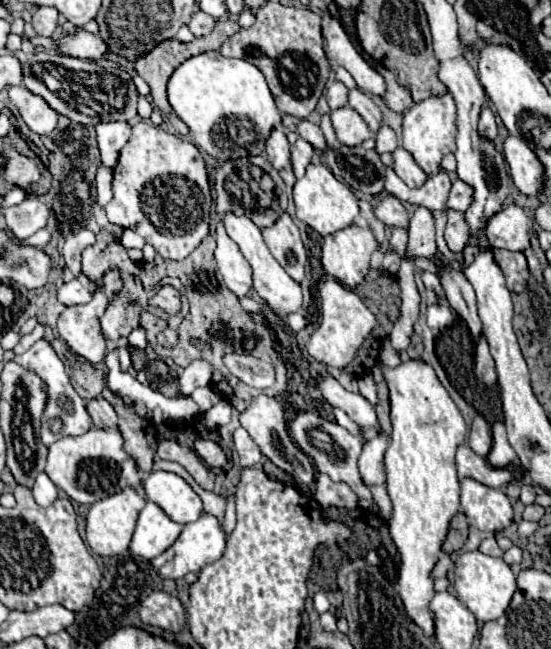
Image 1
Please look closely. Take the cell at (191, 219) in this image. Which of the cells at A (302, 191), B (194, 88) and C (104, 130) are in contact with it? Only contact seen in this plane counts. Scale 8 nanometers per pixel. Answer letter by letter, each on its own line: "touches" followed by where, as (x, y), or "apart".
A: apart
B: touches (192, 143)
C: touches (122, 148)

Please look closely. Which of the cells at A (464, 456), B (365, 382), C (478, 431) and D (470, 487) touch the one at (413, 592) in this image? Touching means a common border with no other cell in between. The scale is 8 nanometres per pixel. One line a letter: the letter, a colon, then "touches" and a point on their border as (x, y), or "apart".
A: touches (454, 462)
B: touches (372, 378)
C: touches (467, 434)
D: touches (459, 496)

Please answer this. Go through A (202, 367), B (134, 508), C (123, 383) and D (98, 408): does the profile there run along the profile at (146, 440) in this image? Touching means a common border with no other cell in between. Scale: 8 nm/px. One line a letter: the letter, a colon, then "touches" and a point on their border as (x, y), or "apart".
A: apart
B: apart
C: touches (126, 404)
D: touches (113, 409)

